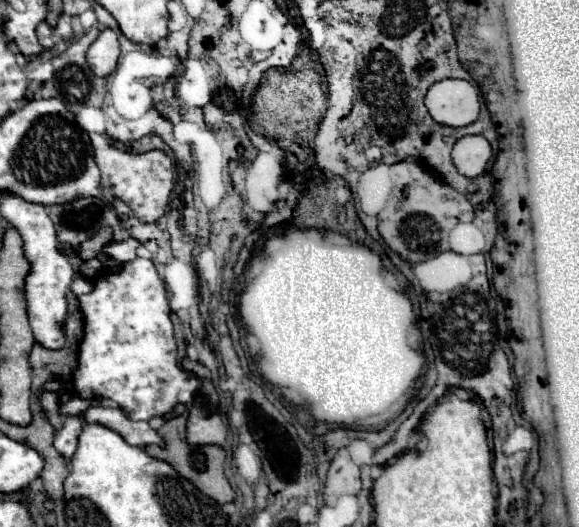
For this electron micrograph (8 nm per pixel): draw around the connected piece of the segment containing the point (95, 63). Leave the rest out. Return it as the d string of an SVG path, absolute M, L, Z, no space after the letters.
M104 30L86 54L92 72L102 78L114 72L118 56L120 56L120 44L114 30Z

